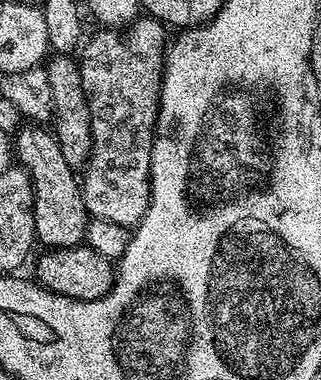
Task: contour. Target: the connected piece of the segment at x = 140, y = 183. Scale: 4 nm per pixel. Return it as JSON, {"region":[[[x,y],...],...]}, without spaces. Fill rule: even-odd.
{"region":[[[136,18],[122,30],[99,31],[103,32],[91,41],[88,39],[77,56],[91,115],[91,157],[81,172],[83,201],[88,217],[130,227],[138,224],[151,201],[151,144],[155,141],[155,121],[159,118],[159,91],[169,35],[160,20],[150,18]]]}

